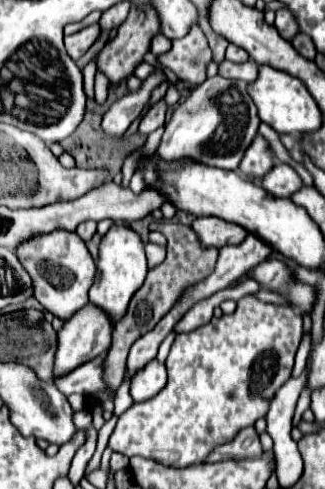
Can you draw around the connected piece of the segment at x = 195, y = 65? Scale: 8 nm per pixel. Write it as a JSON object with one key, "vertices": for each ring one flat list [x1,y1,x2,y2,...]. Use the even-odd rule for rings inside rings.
{"vertices":[[194,26,190,34,180,40,172,40,172,48,166,54,158,56,158,62,170,68,179,82,177,88,186,94,184,81,202,84,206,80,206,64,212,60,212,52,208,48,204,32]]}

